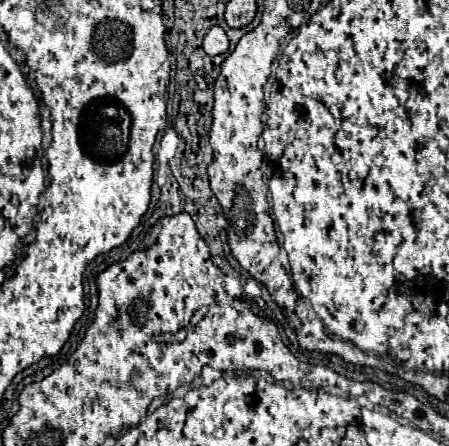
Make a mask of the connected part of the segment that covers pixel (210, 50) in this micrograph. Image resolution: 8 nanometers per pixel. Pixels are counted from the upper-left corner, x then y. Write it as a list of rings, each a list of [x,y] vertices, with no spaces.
[[[220,26],[210,28],[210,32],[208,32],[206,38],[204,38],[202,48],[204,48],[204,52],[206,52],[208,56],[224,54],[224,52],[228,50],[228,36],[226,36],[226,32],[224,32]]]

